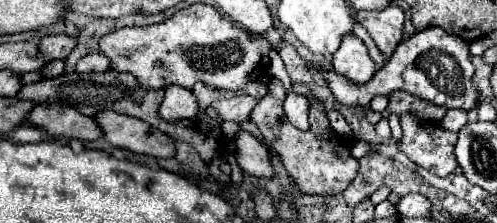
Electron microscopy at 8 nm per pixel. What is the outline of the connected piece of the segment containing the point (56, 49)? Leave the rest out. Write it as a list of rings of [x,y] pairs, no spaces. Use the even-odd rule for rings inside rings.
[[[52,34],[52,36],[44,36],[40,40],[40,54],[50,62],[56,58],[68,58],[68,54],[72,52],[72,48],[78,44],[76,36],[68,36],[68,34]]]

